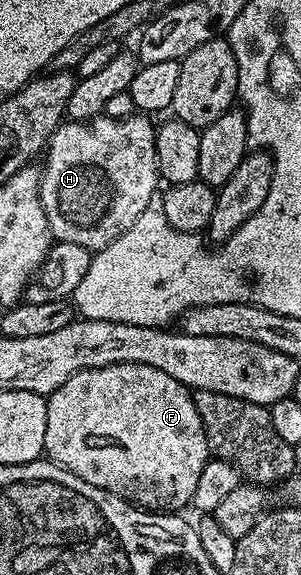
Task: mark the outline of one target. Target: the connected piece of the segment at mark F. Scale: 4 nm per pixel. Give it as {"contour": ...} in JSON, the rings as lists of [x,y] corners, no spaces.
{"contour":[[[114,363],[73,373],[73,377],[69,377],[69,381],[65,381],[65,385],[61,385],[53,394],[47,396],[43,450],[50,462],[56,463],[58,467],[63,467],[66,471],[72,471],[77,477],[81,477],[81,481],[85,481],[89,485],[97,485],[97,489],[105,489],[109,493],[135,504],[136,507],[152,513],[175,513],[183,509],[179,507],[188,506],[197,489],[201,469],[205,469],[209,458],[205,429],[201,417],[197,413],[194,394],[173,377],[169,377],[169,373],[161,373],[161,369],[153,369],[153,365],[144,363]]]}

